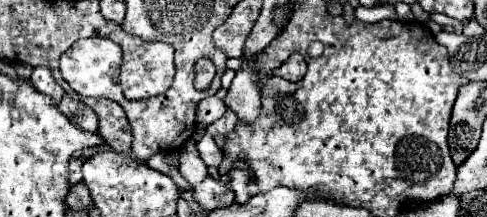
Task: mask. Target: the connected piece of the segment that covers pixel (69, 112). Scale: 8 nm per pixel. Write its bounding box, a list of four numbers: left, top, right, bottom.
[58,94,98,132]

